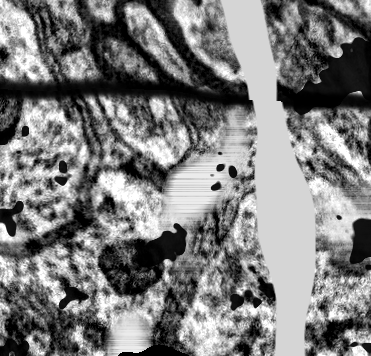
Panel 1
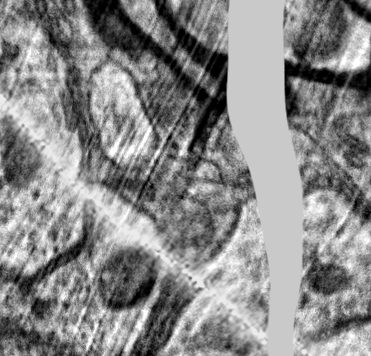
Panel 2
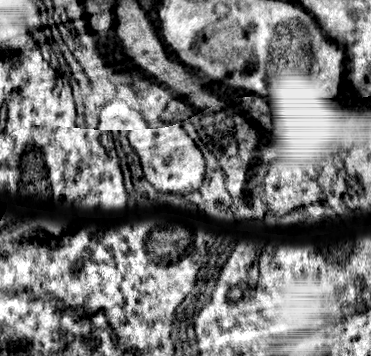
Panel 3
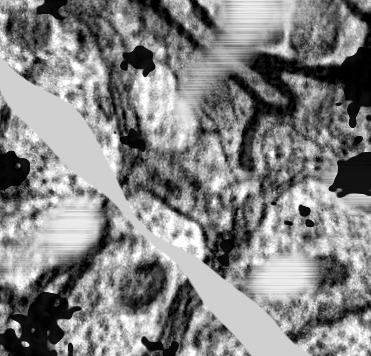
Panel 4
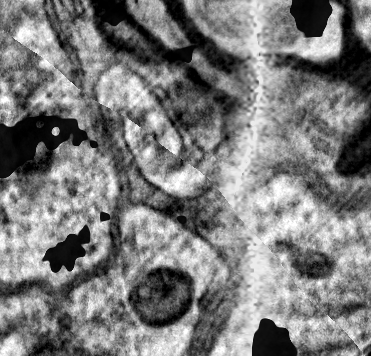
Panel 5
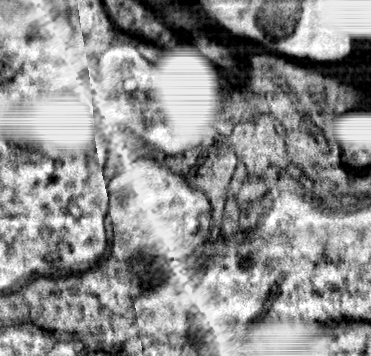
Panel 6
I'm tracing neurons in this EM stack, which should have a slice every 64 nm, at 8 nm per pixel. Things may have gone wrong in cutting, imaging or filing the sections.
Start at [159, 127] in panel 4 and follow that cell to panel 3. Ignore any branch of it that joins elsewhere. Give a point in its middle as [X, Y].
[170, 160]

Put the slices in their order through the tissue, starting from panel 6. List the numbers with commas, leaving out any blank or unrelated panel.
6, 1, 5, 2, 3, 4

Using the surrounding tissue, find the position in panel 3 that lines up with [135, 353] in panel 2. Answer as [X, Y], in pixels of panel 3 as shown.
[180, 314]

